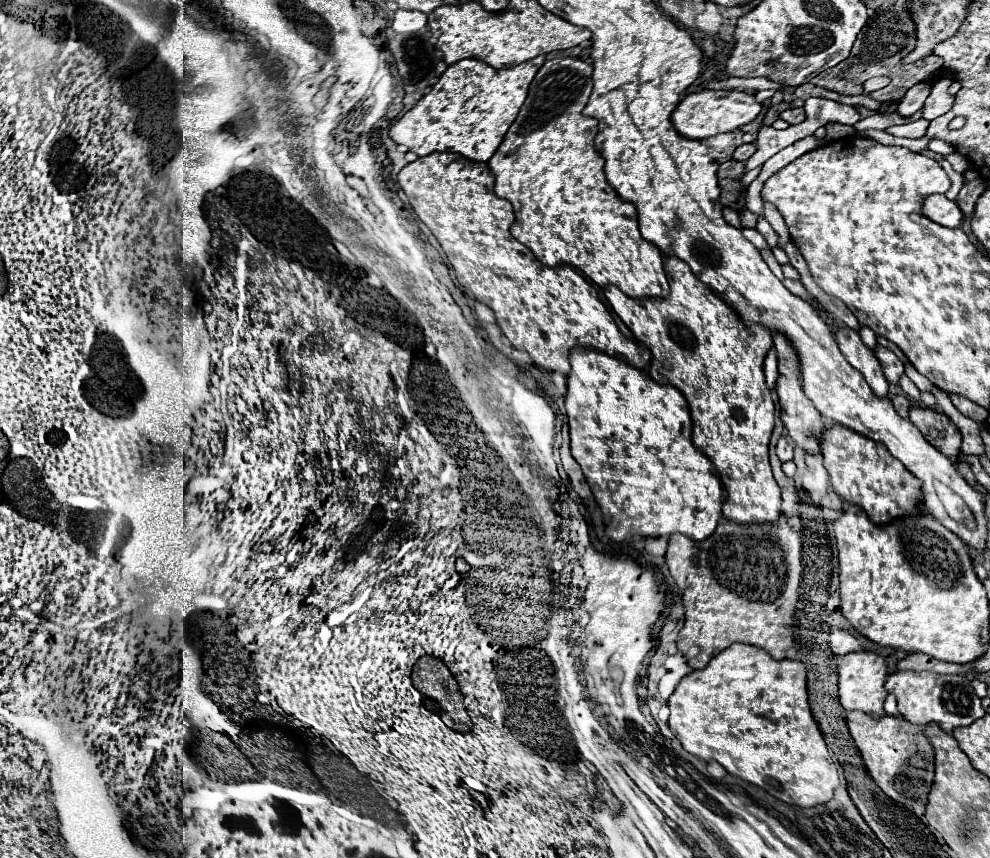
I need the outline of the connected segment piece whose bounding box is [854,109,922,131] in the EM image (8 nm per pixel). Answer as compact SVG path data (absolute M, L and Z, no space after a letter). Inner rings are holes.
M922 109L916 112L912 117L903 118L898 115L898 113L874 113L874 115L870 115L870 117L866 117L866 119L862 119L862 121L858 121L856 125L854 125L854 129L856 131L864 131L864 129L888 129L888 127L892 127L892 125L901 125L906 123L911 123L912 121L916 121L922 118Z

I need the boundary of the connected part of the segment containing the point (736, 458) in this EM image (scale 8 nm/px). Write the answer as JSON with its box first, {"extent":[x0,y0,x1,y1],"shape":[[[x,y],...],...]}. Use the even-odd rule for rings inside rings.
{"extent":[604,257,780,523],"shape":[[[668,257],[664,263],[670,281],[668,297],[632,299],[616,285],[606,285],[604,295],[614,313],[628,325],[634,337],[652,351],[648,375],[662,385],[672,385],[684,393],[692,413],[692,441],[716,465],[722,485],[728,491],[724,517],[736,523],[772,523],[780,513],[780,487],[768,463],[768,443],[774,431],[774,401],[764,381],[764,357],[772,349],[772,333],[764,325],[746,325],[706,283],[702,283],[684,261]]]}

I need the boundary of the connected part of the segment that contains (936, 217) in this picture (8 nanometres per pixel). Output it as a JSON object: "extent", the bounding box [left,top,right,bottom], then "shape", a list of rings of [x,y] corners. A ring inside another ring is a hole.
{"extent":[922,195,962,227],"shape":[[[928,195],[922,201],[922,213],[944,227],[958,227],[962,221],[962,211],[946,195]]]}

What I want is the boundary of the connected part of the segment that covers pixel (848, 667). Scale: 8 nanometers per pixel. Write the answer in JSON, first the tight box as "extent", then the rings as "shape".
{"extent":[838,651,888,719],"shape":[[[856,651],[856,653],[848,653],[840,659],[838,663],[838,701],[846,711],[864,711],[866,715],[870,715],[872,719],[884,715],[884,699],[886,699],[886,683],[888,671],[886,671],[886,661],[872,653],[872,651]]]}

